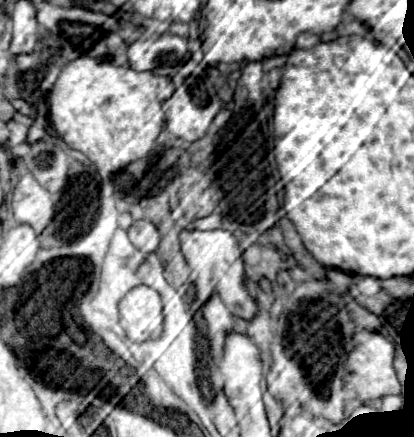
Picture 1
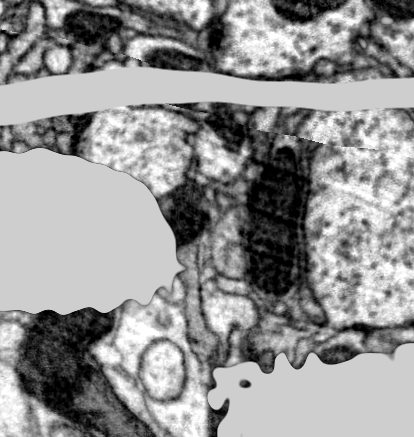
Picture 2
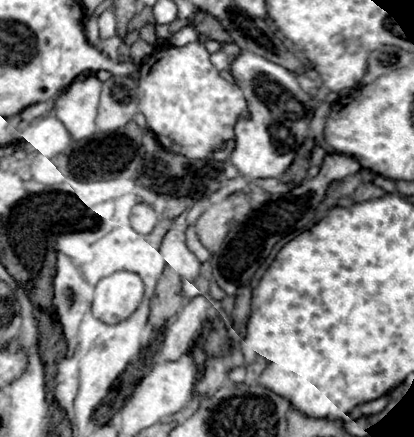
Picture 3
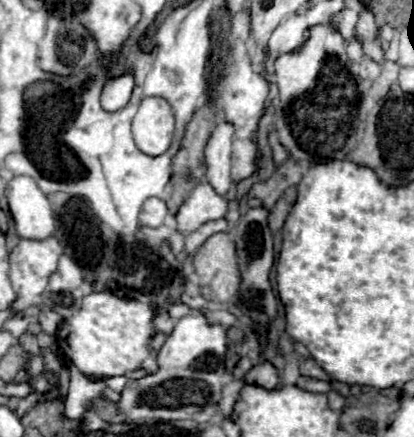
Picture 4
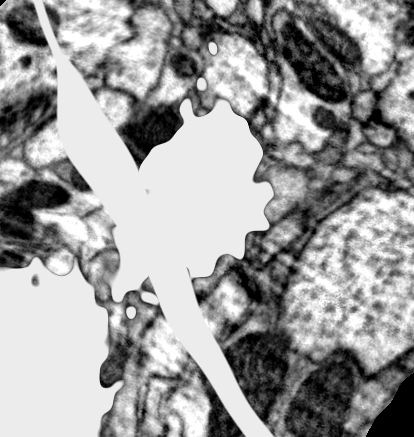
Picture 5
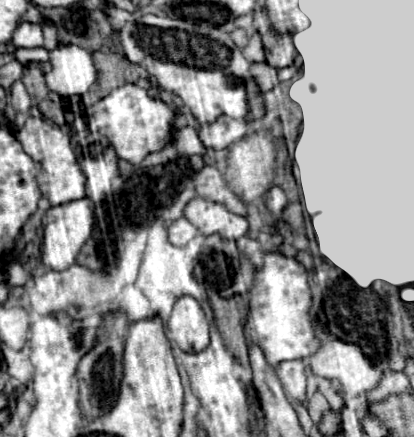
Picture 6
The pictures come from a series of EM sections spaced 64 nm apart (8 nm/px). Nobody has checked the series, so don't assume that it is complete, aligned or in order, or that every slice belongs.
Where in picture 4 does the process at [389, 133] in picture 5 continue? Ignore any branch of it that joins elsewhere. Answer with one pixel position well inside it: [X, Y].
[264, 374]

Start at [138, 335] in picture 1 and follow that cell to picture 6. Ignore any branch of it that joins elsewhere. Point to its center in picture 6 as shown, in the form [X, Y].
[190, 328]

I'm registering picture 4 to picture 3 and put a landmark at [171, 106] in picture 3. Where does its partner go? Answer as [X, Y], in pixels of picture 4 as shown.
[104, 322]

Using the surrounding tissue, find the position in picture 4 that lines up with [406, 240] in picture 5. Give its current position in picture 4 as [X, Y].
[353, 312]

